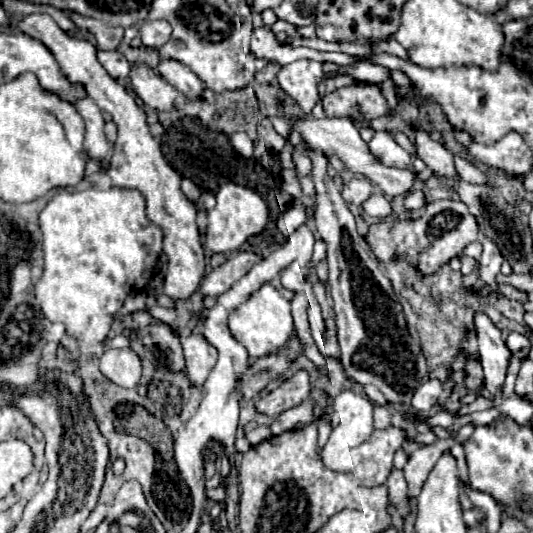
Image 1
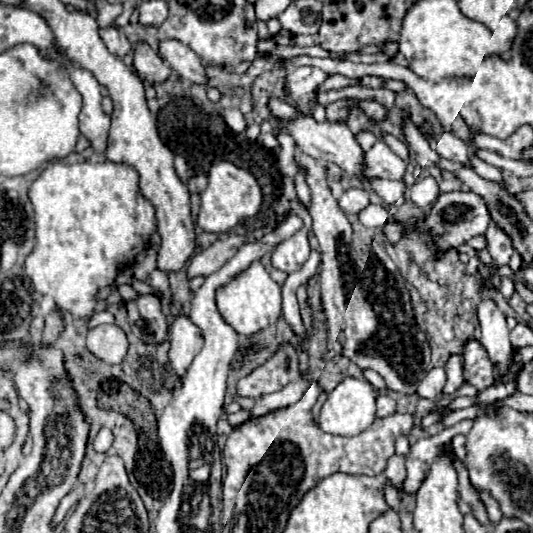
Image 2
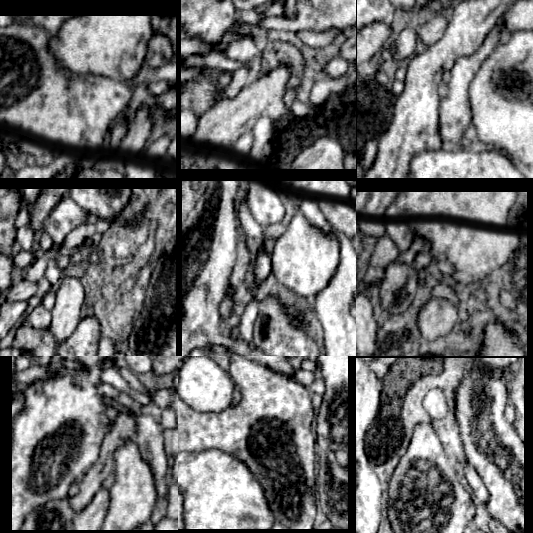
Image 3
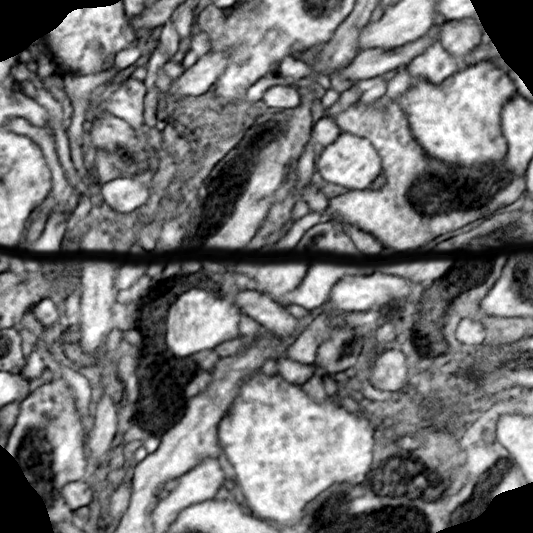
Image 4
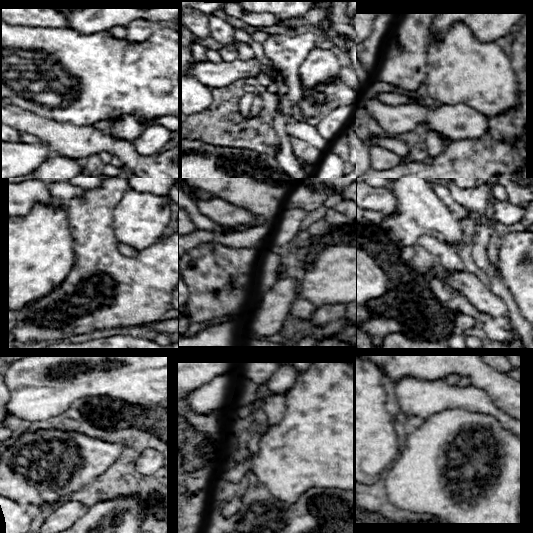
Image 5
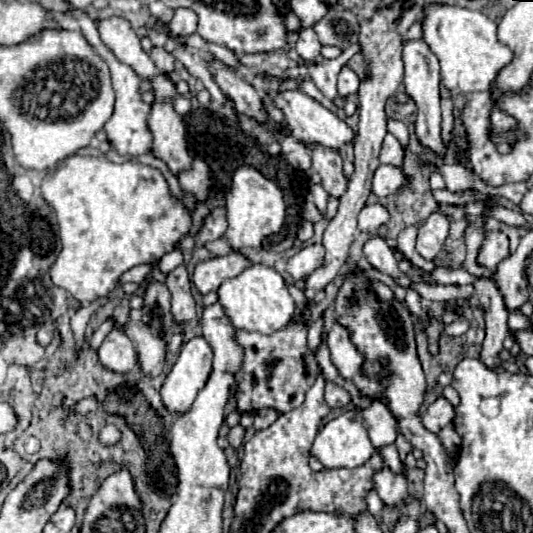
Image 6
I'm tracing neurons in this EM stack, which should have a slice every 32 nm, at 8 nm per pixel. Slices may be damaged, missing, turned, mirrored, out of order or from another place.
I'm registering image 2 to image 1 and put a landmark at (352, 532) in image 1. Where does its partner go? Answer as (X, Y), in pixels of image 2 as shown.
(346, 495)

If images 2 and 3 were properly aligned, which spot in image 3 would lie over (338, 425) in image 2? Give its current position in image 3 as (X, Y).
(212, 401)

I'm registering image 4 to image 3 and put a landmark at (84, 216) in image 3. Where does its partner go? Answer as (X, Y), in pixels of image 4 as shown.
(137, 121)

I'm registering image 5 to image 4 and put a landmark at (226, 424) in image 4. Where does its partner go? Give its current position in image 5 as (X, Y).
(365, 367)

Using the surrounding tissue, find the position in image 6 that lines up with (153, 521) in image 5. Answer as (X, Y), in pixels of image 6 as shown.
(50, 437)

